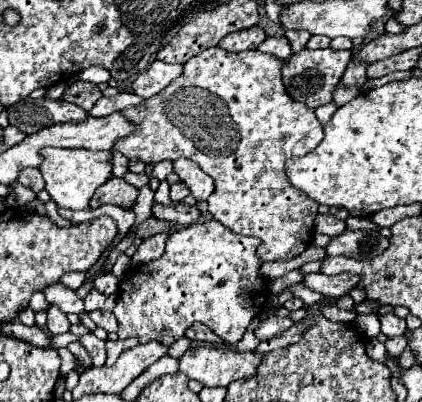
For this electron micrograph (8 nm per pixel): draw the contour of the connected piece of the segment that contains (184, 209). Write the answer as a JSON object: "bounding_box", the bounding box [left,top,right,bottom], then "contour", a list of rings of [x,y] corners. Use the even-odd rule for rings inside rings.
{"bounding_box":[152,203,202,225],"contour":[[[154,203],[152,213],[154,213],[154,217],[158,217],[158,219],[174,221],[174,223],[180,223],[180,225],[192,225],[192,223],[196,223],[196,221],[202,217],[202,213],[200,213],[198,207],[190,207],[190,205],[182,205],[182,203],[170,205],[170,207]]]}

